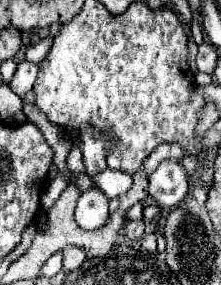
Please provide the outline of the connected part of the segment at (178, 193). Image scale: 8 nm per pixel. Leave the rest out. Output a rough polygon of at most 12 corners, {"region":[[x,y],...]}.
{"region":[[164,160],[148,178],[160,208],[174,208],[188,192],[182,162]]}

